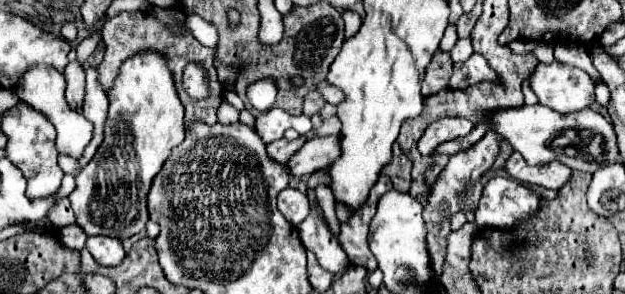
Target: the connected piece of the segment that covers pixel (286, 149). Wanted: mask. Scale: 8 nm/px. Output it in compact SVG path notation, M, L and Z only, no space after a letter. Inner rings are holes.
M299 137L295 141L287 141L287 139L279 139L279 141L273 141L267 145L267 153L269 157L273 157L273 161L277 163L287 163L289 157L305 143L305 137Z

